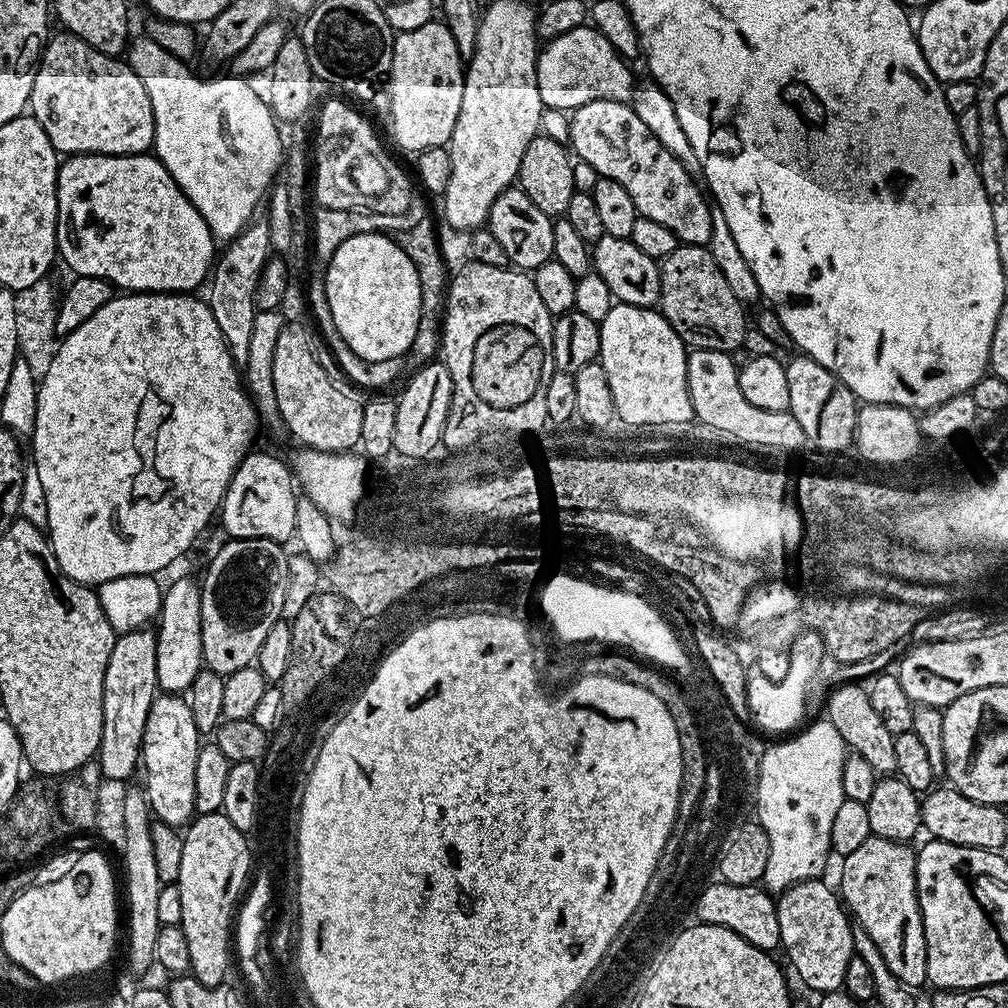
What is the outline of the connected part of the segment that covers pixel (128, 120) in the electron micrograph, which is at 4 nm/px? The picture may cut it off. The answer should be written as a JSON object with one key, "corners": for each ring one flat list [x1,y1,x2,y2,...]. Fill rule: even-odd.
{"corners":[[61,31,61,36,53,35,45,44,43,53,38,61,34,86,32,87,32,98,30,101,31,115,46,130,50,142,60,154,91,154,93,156,139,156,147,153,155,145,156,135,154,134,154,106,150,106,150,94,146,94,146,86,138,74,123,59,115,56,107,56,90,46,82,38,73,36,71,32]]}

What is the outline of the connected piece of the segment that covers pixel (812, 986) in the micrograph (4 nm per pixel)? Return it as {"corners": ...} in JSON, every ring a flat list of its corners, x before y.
{"corners":[[817,878,798,882,776,900,780,948,788,955,800,980,815,994,838,992,843,989,846,966,850,966,853,921,842,903,841,897]]}

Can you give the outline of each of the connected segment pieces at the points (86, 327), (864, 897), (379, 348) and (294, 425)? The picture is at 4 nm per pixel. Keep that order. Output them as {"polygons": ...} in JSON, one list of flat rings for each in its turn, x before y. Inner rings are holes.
{"polygons":[[[175,292,113,295,112,300,106,302,102,310,98,310,98,314,86,318,86,322,82,322,78,330,59,341,50,370,44,380,39,381,36,394,36,421,30,433,30,460,38,470,42,490,46,490,46,535,61,572,80,584,99,586,107,580,123,576,160,574,163,568,170,567,219,513,236,467,253,447,256,424,258,425,258,413,253,397,242,379,241,369,232,360,230,350,222,338,222,330,218,330,218,322,214,322,214,314,207,304,196,300,192,294]],[[869,836,854,854,843,857,840,868,839,895,846,905,847,911,854,917,855,923,860,924,874,938,874,946,882,953,882,959,886,966,890,966,894,978,902,982,908,988,916,990,928,979,928,967,926,966,926,938,922,926,922,914,920,903,916,897,916,852,907,843,899,840,887,840,877,836]],[[379,230,346,238,327,261,328,272,323,273,326,302,338,332,358,358,370,362,403,357,420,325,418,270,399,243,383,234]],[[285,322,282,334,278,334,278,342,274,346,274,394,278,398,278,410,283,427,306,448,317,448,323,452,346,452,355,449,360,443,362,434,363,403,355,400,348,392,343,392,328,377,326,369,320,365,318,357,312,353,312,340,308,332,300,324]]]}

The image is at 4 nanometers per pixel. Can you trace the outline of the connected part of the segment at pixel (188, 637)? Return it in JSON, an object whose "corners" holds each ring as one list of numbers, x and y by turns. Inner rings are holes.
{"corners":[[180,576,172,585,163,589,160,598,160,615,158,617,158,625,155,629,156,641,158,642,158,688,164,694,184,694,187,693,189,686,194,682,194,678,199,674,200,669,205,667,204,655,202,654,202,594,200,593,201,581,199,579,191,580,188,576]]}

